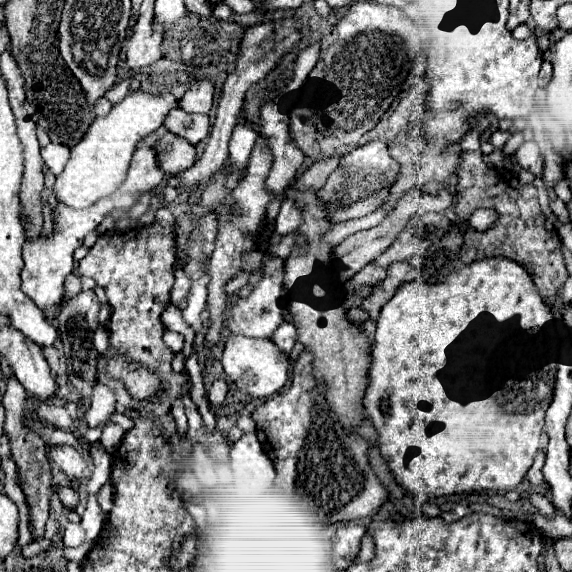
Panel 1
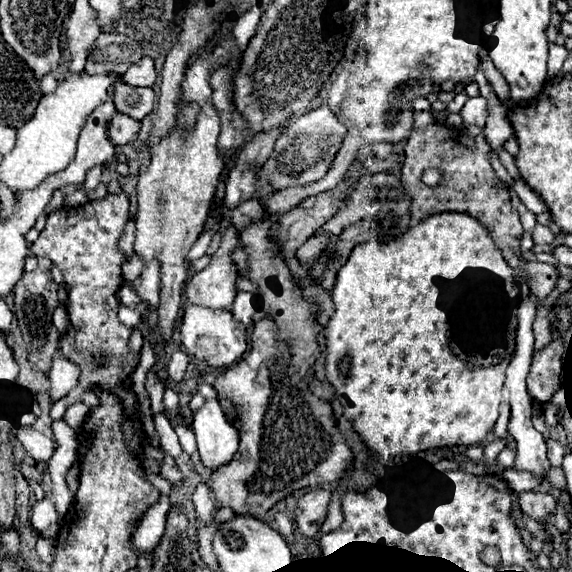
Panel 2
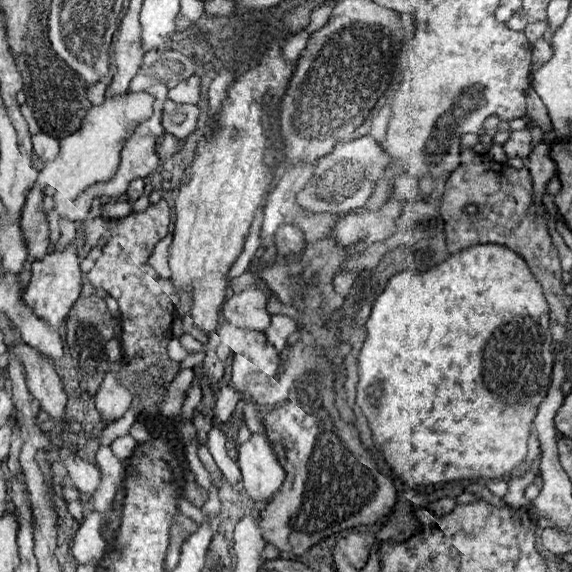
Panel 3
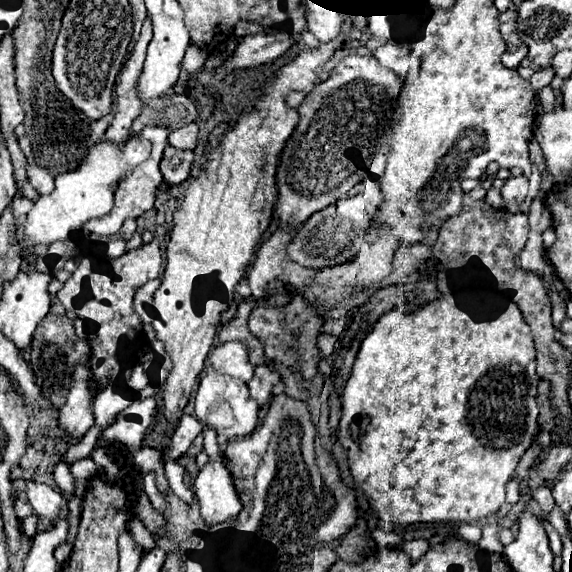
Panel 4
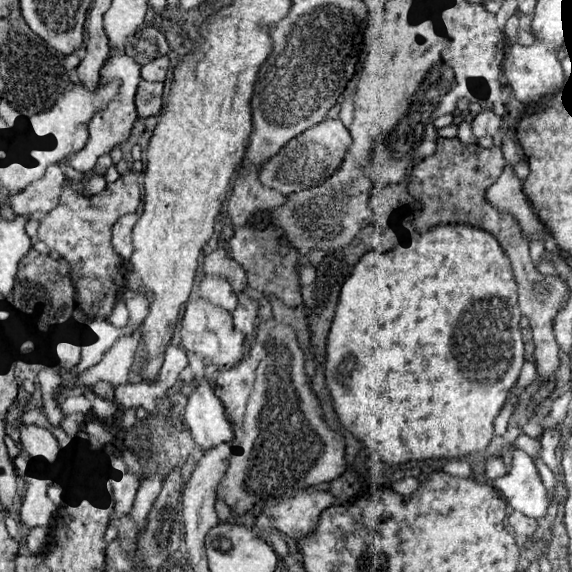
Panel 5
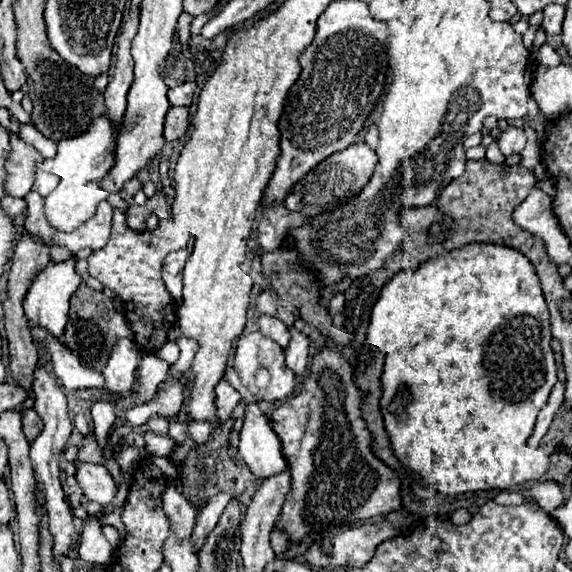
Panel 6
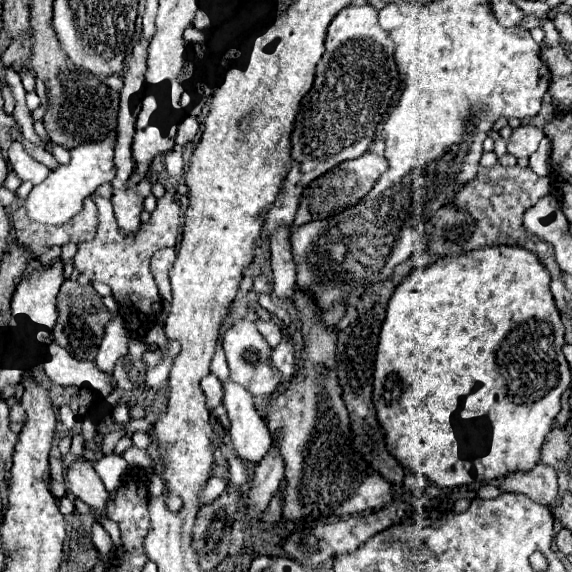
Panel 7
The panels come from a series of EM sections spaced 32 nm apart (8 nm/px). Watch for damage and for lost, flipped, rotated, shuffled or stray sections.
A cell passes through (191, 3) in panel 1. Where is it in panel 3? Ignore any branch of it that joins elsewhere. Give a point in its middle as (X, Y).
(192, 7)

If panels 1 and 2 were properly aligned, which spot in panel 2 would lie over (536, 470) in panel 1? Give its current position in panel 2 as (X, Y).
(500, 425)

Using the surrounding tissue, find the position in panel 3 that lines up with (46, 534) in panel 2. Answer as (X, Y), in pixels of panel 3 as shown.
(86, 562)

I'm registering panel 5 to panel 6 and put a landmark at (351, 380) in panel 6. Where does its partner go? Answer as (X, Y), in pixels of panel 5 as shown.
(298, 346)

